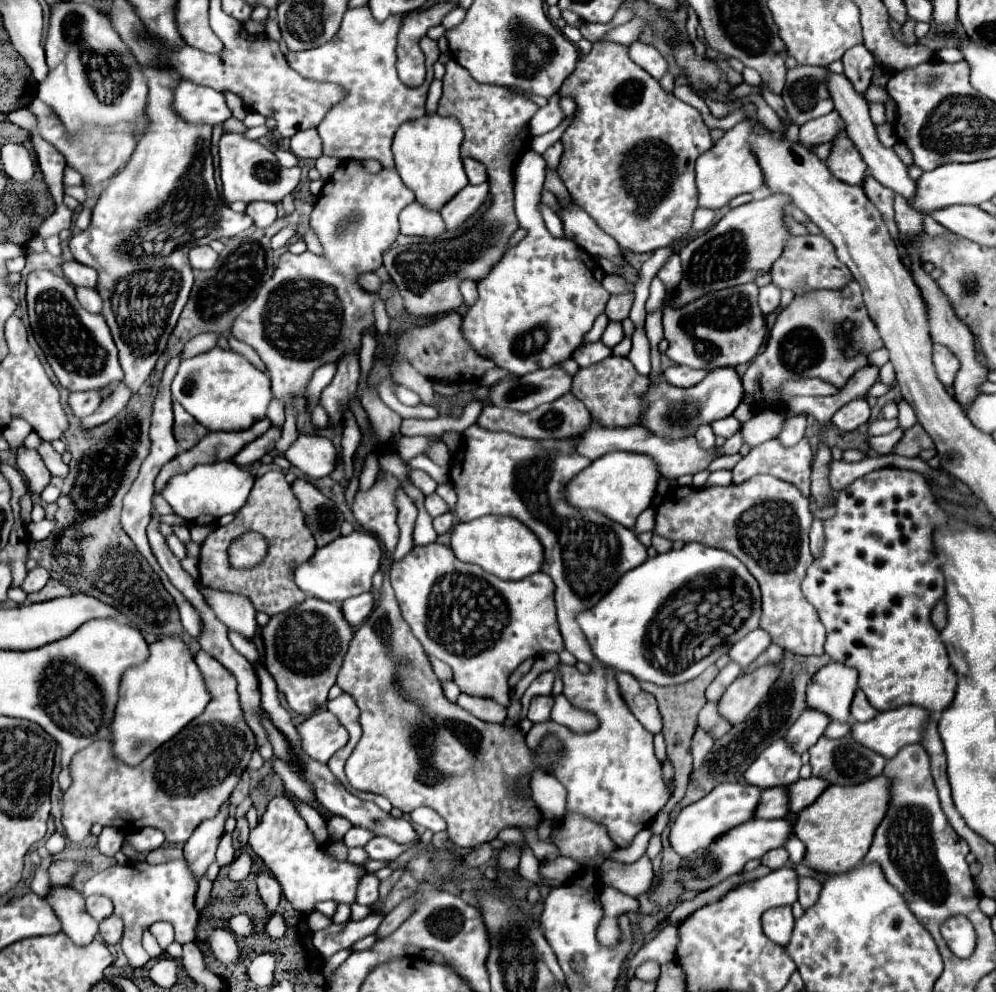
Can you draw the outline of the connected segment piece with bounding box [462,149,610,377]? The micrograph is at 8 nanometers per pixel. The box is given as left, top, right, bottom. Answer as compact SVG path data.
M532 149L526 151L516 165L514 205L520 227L524 227L528 235L504 253L504 257L494 265L486 279L478 281L478 301L468 309L468 313L462 319L462 335L468 341L468 345L474 351L478 351L478 355L492 359L498 367L510 371L516 377L534 373L538 369L554 367L562 359L568 359L574 347L578 347L584 335L590 331L594 319L604 311L606 299L610 297L610 293L602 287L604 271L598 259L594 259L590 253L582 251L582 247L568 239L554 239L548 235L540 213L544 177L546 163L542 155L538 155Z

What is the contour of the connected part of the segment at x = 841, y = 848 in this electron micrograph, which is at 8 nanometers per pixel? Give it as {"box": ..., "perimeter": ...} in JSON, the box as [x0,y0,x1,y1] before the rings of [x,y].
{"box":[794,777,886,875],"perimeter":[[[886,777],[870,779],[870,783],[860,783],[854,787],[838,787],[830,785],[826,791],[802,813],[798,813],[794,823],[794,835],[806,845],[804,863],[826,875],[844,873],[862,863],[874,835],[874,827],[882,821],[886,813]]]}

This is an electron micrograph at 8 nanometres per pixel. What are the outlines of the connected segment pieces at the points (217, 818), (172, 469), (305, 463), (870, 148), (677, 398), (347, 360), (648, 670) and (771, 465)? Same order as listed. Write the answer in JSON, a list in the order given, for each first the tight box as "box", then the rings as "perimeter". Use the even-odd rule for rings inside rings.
[{"box":[184,801,230,879],"perimeter":[[[230,801],[222,803],[212,819],[202,821],[184,845],[184,857],[190,863],[190,869],[196,871],[198,879],[206,873],[208,865],[214,861],[216,847],[220,843],[220,837],[224,835],[224,823],[228,819],[228,813],[230,813]]]},{"box":[154,417,272,493],"perimeter":[[[264,417],[264,419],[256,421],[252,427],[244,429],[244,431],[208,433],[198,445],[194,445],[192,449],[188,449],[184,453],[178,453],[170,463],[166,463],[162,467],[162,471],[154,479],[154,491],[160,493],[174,475],[186,473],[186,471],[190,471],[196,465],[218,463],[218,461],[232,459],[246,443],[254,441],[258,435],[262,435],[264,431],[268,431],[270,425],[272,425],[270,419]]]},{"box":[284,433,336,479],"perimeter":[[[300,433],[284,457],[312,479],[330,475],[336,465],[334,445],[318,433]]]},{"box":[828,73,916,199],"perimeter":[[[828,73],[828,87],[830,87],[830,95],[834,101],[834,109],[842,115],[842,119],[846,121],[846,133],[848,137],[854,141],[856,149],[860,151],[862,159],[866,161],[870,175],[874,175],[874,179],[878,179],[882,185],[890,187],[896,193],[902,193],[902,197],[910,199],[916,191],[916,181],[912,181],[906,173],[906,165],[898,159],[898,155],[894,153],[894,149],[886,149],[878,139],[876,139],[876,129],[874,123],[870,119],[868,113],[868,105],[864,101],[864,97],[854,89],[854,85],[844,77],[844,75],[836,75],[836,73]]]},{"box":[638,367,744,441],"perimeter":[[[732,367],[714,369],[698,385],[686,387],[686,389],[672,387],[660,375],[658,379],[650,379],[650,387],[642,395],[642,401],[646,403],[644,405],[646,409],[642,411],[638,425],[648,429],[654,435],[666,439],[666,441],[688,439],[688,437],[694,437],[694,433],[700,425],[710,425],[718,419],[730,417],[730,413],[734,413],[734,409],[740,405],[742,395],[744,395],[742,381],[740,381],[740,377],[736,375],[736,371]]]},{"box":[320,353,358,423],"perimeter":[[[350,353],[348,357],[344,355],[342,361],[338,361],[338,371],[332,383],[322,391],[320,403],[328,411],[332,423],[340,423],[340,411],[342,407],[348,407],[350,397],[356,397],[356,385],[358,385],[358,353]]]},{"box":[576,543,760,685],"perimeter":[[[686,543],[682,549],[656,555],[646,559],[640,567],[630,569],[594,607],[580,611],[576,621],[582,627],[594,657],[604,667],[630,673],[638,681],[680,685],[698,677],[738,639],[758,629],[760,589],[742,561],[728,551],[706,547],[702,543]]]},{"box":[732,439,814,497],"perimeter":[[[770,439],[754,449],[750,449],[750,453],[746,457],[740,459],[740,463],[732,469],[734,473],[734,483],[742,483],[754,475],[766,473],[766,475],[774,475],[782,481],[792,483],[794,487],[798,487],[802,491],[804,497],[810,497],[810,473],[812,473],[812,459],[814,452],[806,439],[802,439],[798,445],[794,447],[784,447],[778,439]]]}]

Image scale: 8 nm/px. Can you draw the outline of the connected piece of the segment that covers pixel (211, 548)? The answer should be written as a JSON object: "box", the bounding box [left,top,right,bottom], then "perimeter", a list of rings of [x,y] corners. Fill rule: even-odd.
{"box":[200,471,316,617],"perimeter":[[[268,471],[256,477],[248,503],[236,513],[236,519],[228,525],[218,525],[202,543],[200,583],[214,589],[246,595],[256,607],[256,611],[264,611],[274,617],[306,599],[306,595],[302,595],[302,591],[294,587],[294,567],[310,559],[314,551],[316,541],[310,535],[310,529],[304,525],[302,511],[288,481],[284,479],[284,471]],[[248,531],[260,533],[268,541],[268,555],[262,563],[250,569],[236,569],[228,561],[228,547],[234,539]]]}

